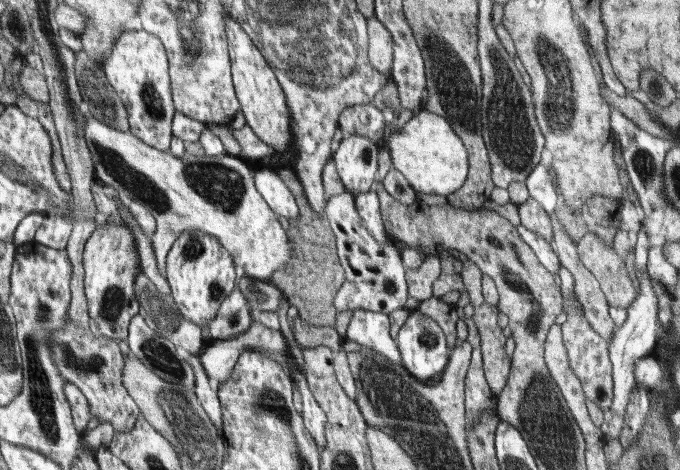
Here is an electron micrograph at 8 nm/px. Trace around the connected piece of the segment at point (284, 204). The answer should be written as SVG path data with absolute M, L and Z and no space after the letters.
M262 166L256 171L255 183L264 200L287 222L299 217L298 201L277 170Z

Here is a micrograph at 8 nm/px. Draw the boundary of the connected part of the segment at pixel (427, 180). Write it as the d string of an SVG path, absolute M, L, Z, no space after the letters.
M422 109L402 126L402 130L395 129L388 136L387 149L390 151L393 167L399 170L409 182L409 185L418 193L438 194L448 196L462 188L470 172L470 160L467 147L462 137L456 134L454 128L443 116Z

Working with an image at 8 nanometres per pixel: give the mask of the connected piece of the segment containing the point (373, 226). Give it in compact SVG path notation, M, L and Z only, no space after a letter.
M374 190L372 192L363 192L363 194L356 195L354 200L364 226L379 243L385 245L392 238L385 231L377 193Z

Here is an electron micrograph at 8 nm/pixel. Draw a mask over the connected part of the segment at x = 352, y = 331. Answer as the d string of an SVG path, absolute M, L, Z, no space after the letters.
M357 308L352 312L352 321L346 329L347 339L376 353L384 354L392 363L402 364L397 343L389 334L390 322L381 314L363 308Z

